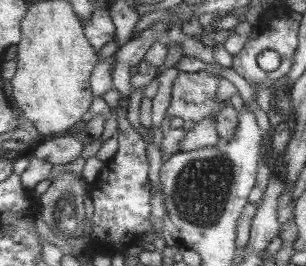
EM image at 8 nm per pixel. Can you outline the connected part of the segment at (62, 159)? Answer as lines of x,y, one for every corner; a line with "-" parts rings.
76,128
63,137
49,140
41,139
39,144
34,147
35,149
31,151
32,158
38,159
39,161
46,161
50,166
73,162
79,157
83,145
78,139
71,137
71,133
77,133

